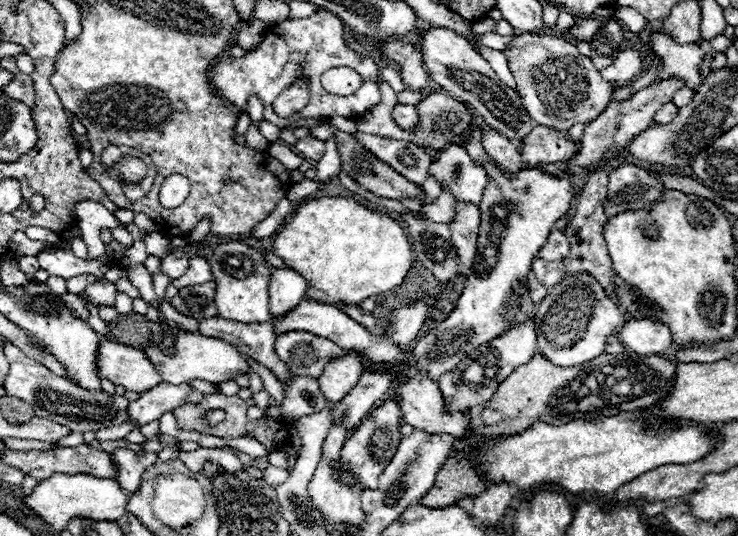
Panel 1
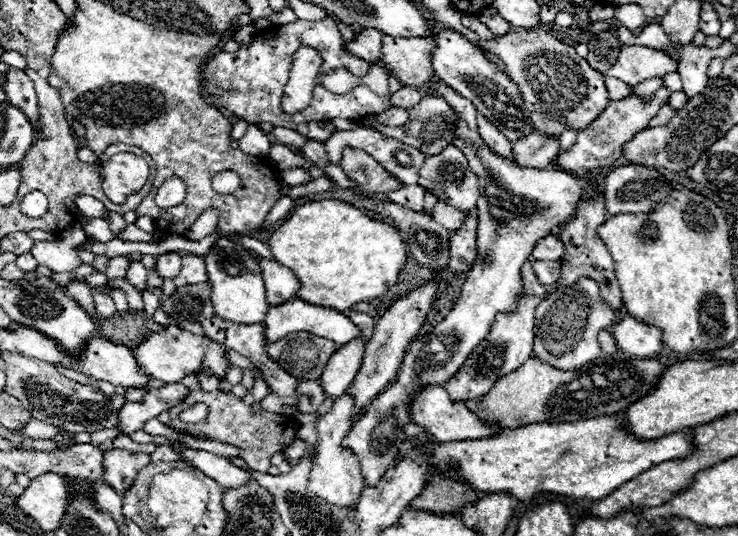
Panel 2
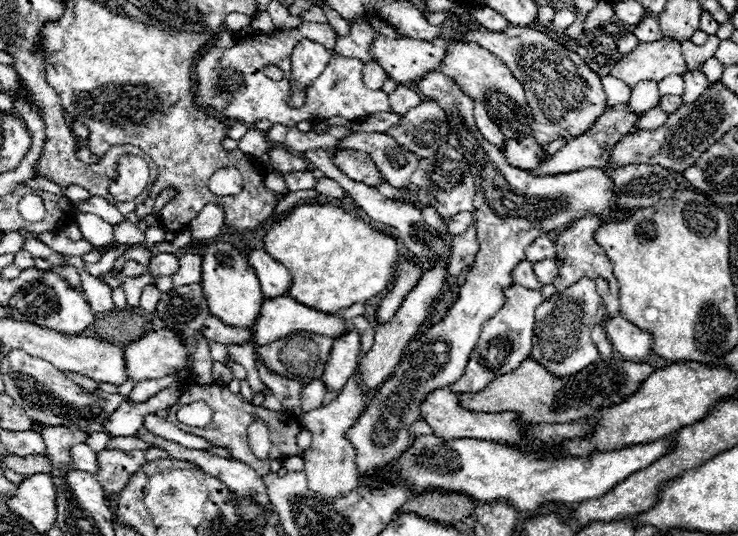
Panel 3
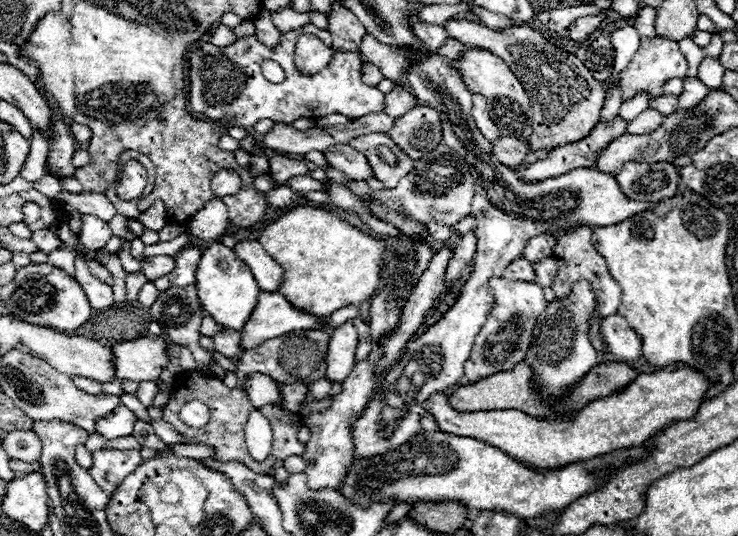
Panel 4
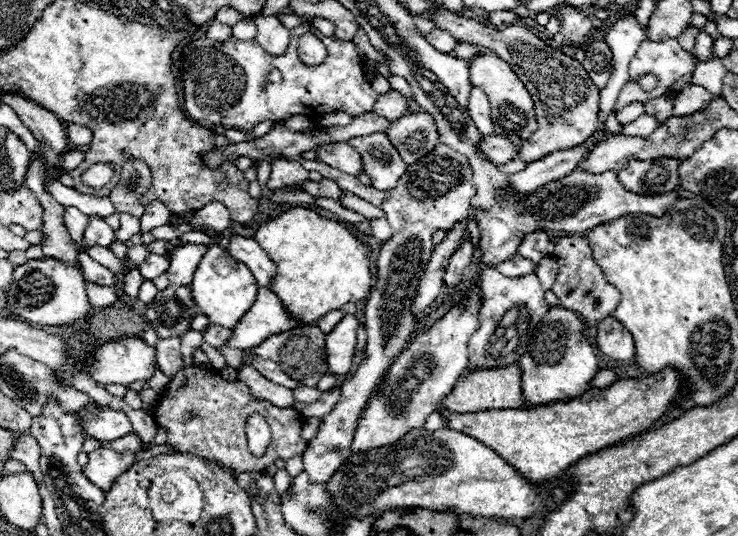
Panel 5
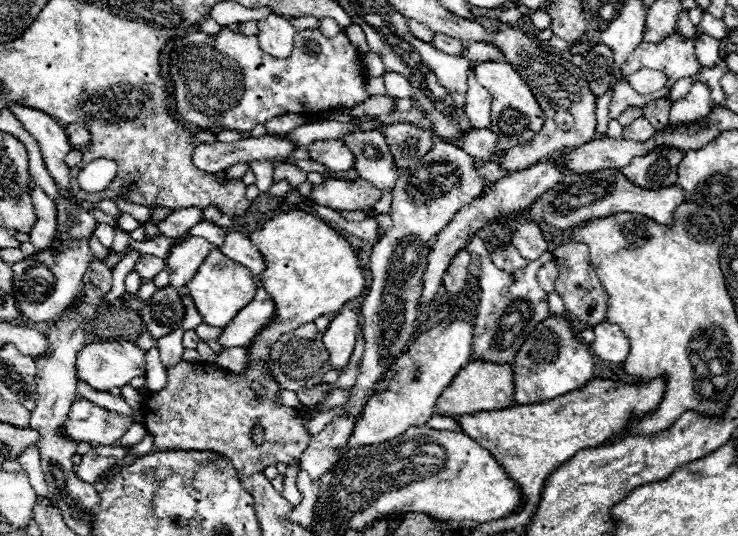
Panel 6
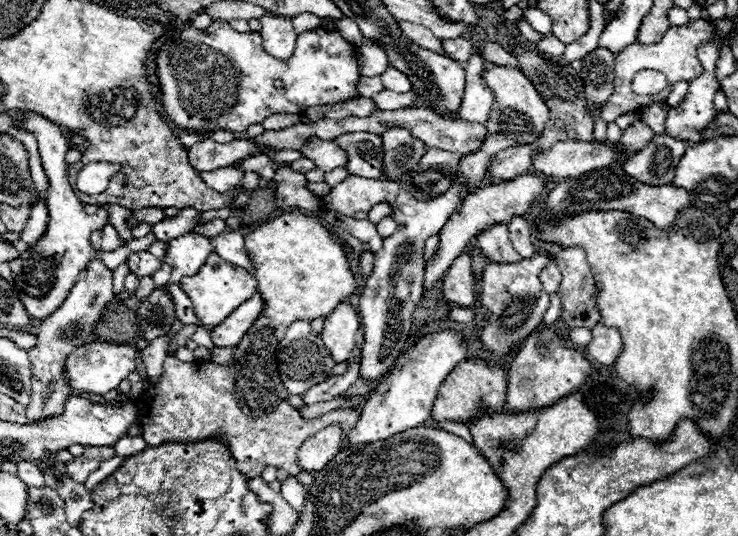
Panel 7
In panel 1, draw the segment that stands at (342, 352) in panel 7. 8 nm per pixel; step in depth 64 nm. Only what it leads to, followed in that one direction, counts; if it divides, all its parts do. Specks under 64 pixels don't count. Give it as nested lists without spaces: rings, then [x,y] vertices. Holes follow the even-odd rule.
[[[346,352],[342,358],[330,362],[330,366],[326,366],[326,374],[318,378],[320,392],[328,402],[332,404],[340,402],[356,386],[362,370],[364,370],[362,356]]]

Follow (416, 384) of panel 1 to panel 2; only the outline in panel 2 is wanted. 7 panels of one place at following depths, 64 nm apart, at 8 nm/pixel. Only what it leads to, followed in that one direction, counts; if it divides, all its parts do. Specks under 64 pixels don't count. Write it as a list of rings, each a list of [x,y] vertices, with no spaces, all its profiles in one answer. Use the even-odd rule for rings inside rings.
[[[426,386],[422,392],[416,394],[412,406],[410,406],[412,422],[418,426],[424,426],[436,440],[448,442],[448,440],[480,440],[480,438],[490,438],[502,432],[498,424],[486,424],[478,416],[474,416],[462,402],[452,402],[450,396],[442,386]]]

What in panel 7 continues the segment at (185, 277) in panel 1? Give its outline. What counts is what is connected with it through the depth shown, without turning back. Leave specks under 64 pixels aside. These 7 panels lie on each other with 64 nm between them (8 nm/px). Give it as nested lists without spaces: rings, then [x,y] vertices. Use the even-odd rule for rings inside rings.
[[[196,232],[172,238],[162,258],[172,268],[170,284],[180,284],[182,276],[194,276],[212,252],[214,246],[210,246],[210,240]]]

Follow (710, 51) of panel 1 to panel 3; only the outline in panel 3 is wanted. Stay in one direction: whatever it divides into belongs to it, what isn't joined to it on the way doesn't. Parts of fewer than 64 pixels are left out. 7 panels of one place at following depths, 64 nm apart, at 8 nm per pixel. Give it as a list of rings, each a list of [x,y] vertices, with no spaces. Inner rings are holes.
[[[646,14],[646,16],[642,18],[642,22],[634,28],[634,34],[636,34],[636,38],[638,38],[640,42],[654,42],[654,40],[664,38],[664,34],[660,32],[660,26],[658,26],[654,14]],[[700,70],[698,72],[686,72],[684,74],[684,84],[686,84],[686,88],[684,88],[684,100],[694,100],[694,102],[708,88],[708,80],[706,80],[706,76]]]

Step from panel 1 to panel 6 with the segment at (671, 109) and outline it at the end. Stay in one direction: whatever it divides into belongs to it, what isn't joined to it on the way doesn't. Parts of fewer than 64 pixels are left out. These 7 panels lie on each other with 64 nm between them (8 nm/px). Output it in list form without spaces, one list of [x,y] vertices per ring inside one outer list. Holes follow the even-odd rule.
[[[646,118],[634,120],[630,126],[624,128],[624,138],[634,140],[634,142],[646,142],[654,136],[654,126]]]

